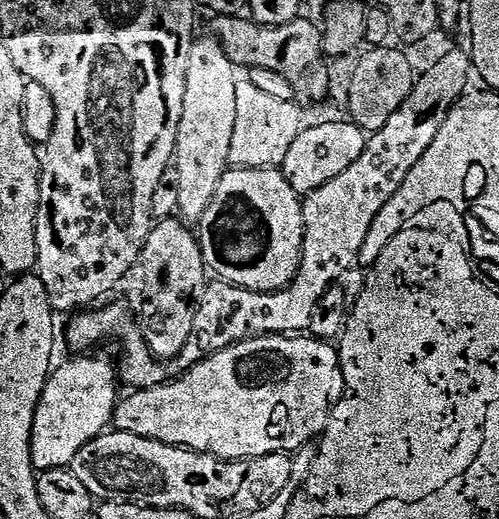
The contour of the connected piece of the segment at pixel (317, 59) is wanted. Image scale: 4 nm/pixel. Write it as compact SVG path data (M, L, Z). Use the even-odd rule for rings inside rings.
M220 16L215 20L216 34L223 53L237 66L269 70L292 85L301 103L320 102L328 94L328 66L322 45L322 34L312 22L297 20L285 26L266 27L241 16ZM229 54L229 55L228 55ZM300 98L301 99L300 99ZM304 101L304 102L303 102Z

